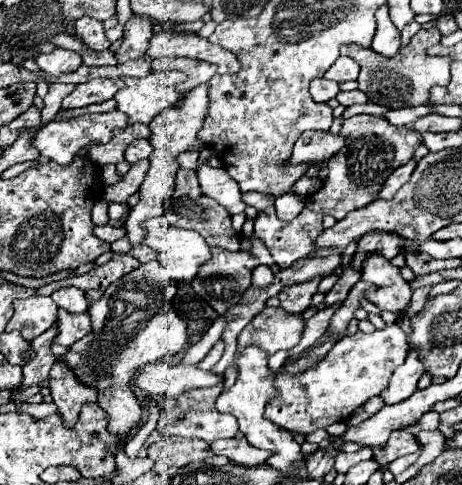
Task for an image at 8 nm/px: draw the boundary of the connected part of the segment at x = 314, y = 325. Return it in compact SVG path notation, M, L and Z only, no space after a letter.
M329 306L329 308L323 308L323 310L317 310L307 322L305 322L305 328L303 328L303 334L301 334L301 340L295 348L291 348L287 354L293 356L293 354L299 354L299 352L305 352L307 348L311 348L327 330L329 326L329 318L335 314L339 306Z

